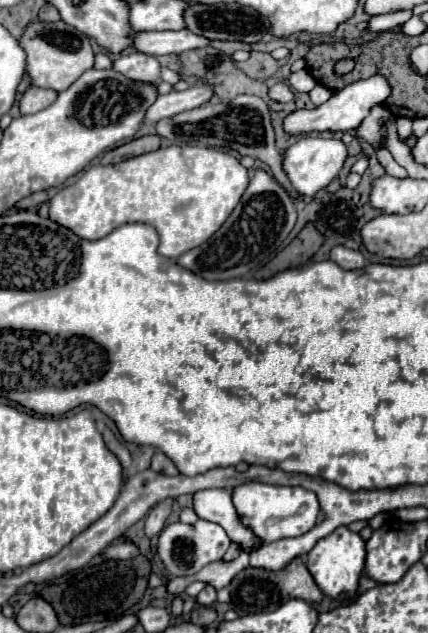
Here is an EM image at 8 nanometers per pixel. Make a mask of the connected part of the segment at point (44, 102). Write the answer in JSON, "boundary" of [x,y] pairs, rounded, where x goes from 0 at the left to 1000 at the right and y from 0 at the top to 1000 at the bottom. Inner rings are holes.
{"boundary":[[[70,136],[47,161],[42,161],[42,171],[51,180],[79,180],[79,177],[93,177],[103,174],[107,167],[117,167],[126,158],[131,158],[136,145],[126,142],[107,142],[107,139],[84,139],[84,136]]]}

